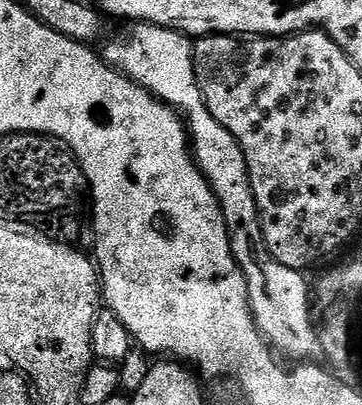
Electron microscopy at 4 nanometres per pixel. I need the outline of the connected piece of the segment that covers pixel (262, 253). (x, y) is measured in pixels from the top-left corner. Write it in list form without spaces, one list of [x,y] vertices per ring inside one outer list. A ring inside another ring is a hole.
[[[146,22],[130,24],[125,29],[122,38],[111,37],[105,43],[106,63],[182,115],[190,135],[194,160],[202,169],[224,212],[234,258],[250,283],[250,309],[254,311],[254,322],[271,347],[278,352],[283,350],[288,357],[294,358],[290,360],[305,359],[302,358],[305,354],[310,360],[321,359],[316,318],[314,322],[310,315],[307,275],[296,268],[288,268],[288,264],[280,264],[280,260],[268,252],[244,152],[240,152],[240,144],[236,144],[232,132],[228,132],[228,128],[224,128],[224,124],[220,124],[220,120],[208,112],[208,104],[204,104],[202,89],[194,71],[194,42],[178,30],[150,26]]]

